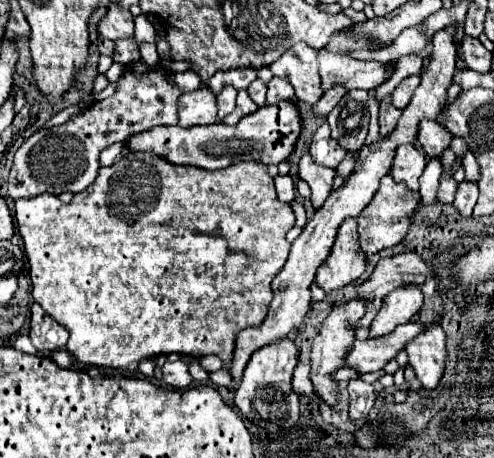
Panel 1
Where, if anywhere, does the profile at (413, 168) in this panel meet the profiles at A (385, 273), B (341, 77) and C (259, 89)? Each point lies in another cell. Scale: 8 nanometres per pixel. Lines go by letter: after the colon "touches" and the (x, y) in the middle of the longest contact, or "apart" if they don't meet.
A: apart
B: apart
C: apart

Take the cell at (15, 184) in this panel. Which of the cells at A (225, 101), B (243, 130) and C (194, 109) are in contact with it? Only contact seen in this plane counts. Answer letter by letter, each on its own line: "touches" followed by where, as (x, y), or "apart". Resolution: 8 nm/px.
A: apart
B: touches (149, 129)
C: touches (177, 108)

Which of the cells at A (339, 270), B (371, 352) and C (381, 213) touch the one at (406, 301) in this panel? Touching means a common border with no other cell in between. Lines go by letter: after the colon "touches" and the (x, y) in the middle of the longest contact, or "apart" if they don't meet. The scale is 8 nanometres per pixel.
A: apart
B: touches (387, 333)
C: apart

